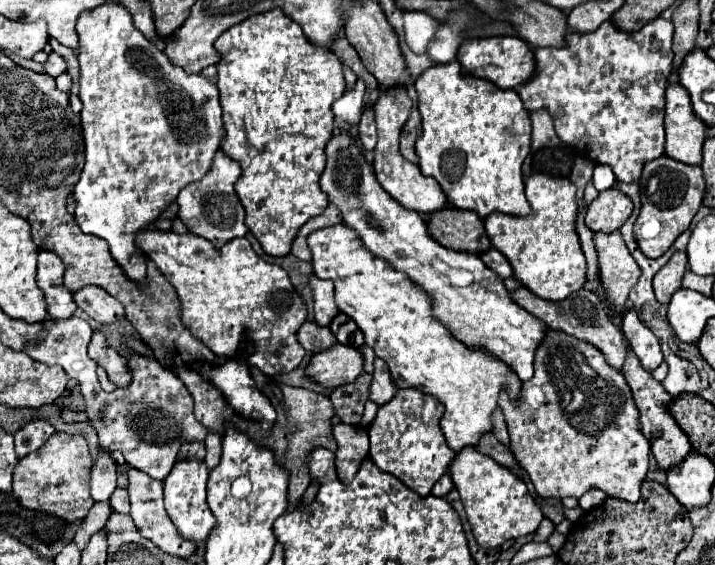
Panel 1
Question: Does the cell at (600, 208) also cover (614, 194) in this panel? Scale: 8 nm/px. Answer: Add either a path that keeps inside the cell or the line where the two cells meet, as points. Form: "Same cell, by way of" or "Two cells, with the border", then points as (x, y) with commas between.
Same cell, by way of (606, 200)

